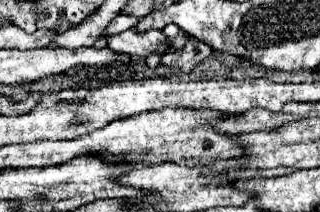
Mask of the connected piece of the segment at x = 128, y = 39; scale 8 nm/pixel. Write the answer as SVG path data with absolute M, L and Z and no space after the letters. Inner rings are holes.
M130 28L120 34L108 36L108 48L118 54L132 54L132 56L150 56L154 52L174 52L180 50L188 42L188 34L180 32L176 38L166 38L162 30L148 30L148 32L136 32L136 28Z

